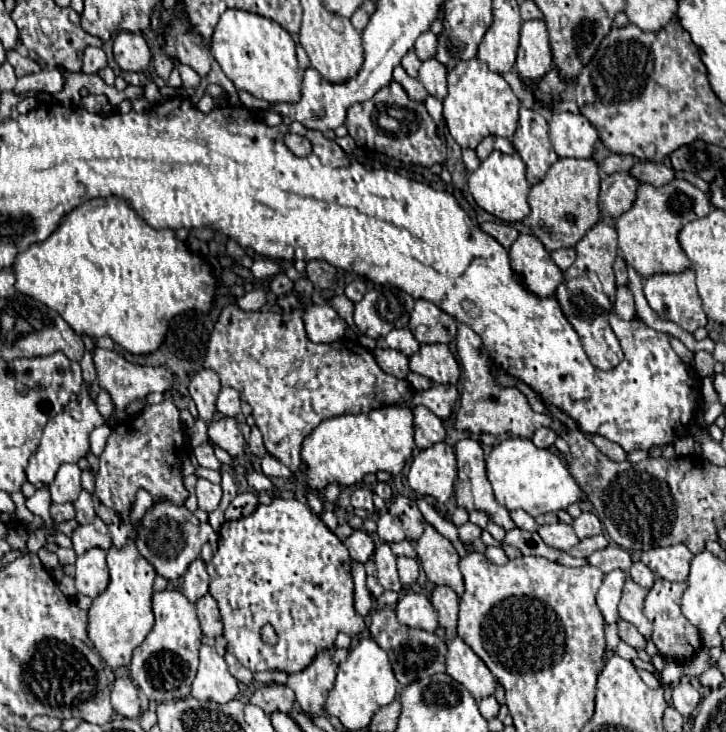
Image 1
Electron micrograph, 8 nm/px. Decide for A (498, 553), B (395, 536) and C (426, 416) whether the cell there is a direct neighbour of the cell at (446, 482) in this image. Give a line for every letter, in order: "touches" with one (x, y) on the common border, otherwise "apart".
A: apart
B: apart
C: touches (430, 446)

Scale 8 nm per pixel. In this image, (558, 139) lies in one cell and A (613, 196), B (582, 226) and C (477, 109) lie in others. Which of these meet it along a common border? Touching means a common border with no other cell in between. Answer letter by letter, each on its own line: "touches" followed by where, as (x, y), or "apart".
A: apart
B: touches (574, 158)
C: apart

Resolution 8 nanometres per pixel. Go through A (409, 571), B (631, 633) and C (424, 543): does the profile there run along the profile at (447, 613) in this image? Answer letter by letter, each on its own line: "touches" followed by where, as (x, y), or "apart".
A: apart
B: apart
C: touches (449, 586)

